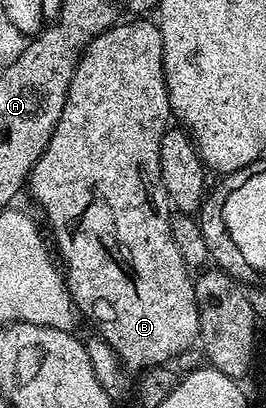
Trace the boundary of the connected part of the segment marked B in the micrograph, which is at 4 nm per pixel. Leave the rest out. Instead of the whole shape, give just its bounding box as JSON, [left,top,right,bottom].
[27,18,200,370]

